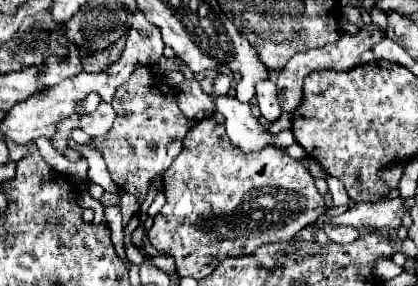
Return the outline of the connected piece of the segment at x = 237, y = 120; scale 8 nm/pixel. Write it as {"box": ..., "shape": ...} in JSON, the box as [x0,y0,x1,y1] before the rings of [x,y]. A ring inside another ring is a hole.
{"box":[215,97,295,153],"shape":[[[217,97],[215,99],[217,111],[225,117],[225,127],[227,127],[227,137],[231,139],[237,149],[251,153],[255,149],[263,149],[265,145],[277,145],[279,149],[289,147],[295,143],[295,137],[289,129],[273,133],[269,127],[261,125],[257,117],[251,113],[249,103],[241,103],[237,97]]]}

